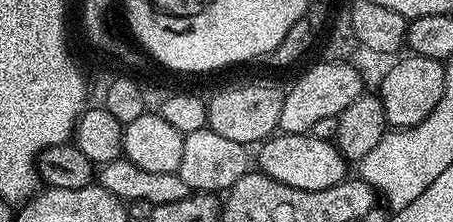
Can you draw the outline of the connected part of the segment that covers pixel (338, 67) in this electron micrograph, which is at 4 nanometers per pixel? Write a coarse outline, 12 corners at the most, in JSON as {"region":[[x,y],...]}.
{"region":[[318,61],[286,88],[279,131],[305,135],[364,94],[350,62]]}

